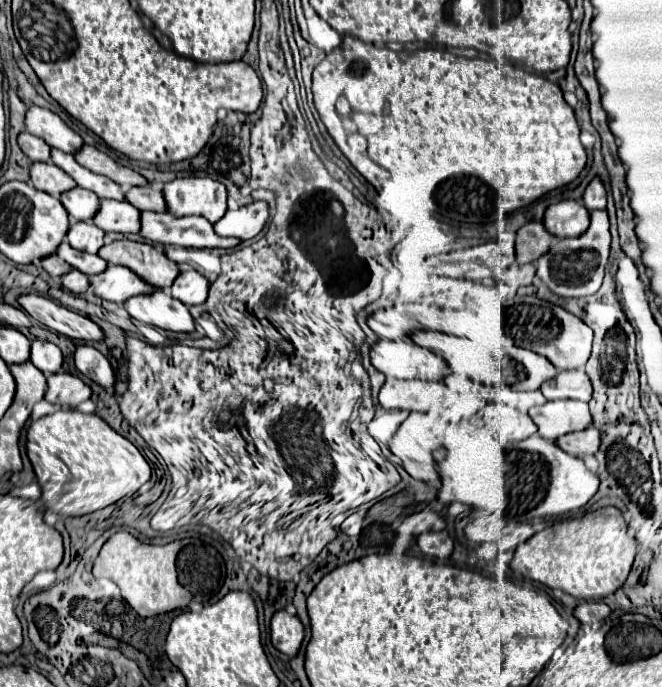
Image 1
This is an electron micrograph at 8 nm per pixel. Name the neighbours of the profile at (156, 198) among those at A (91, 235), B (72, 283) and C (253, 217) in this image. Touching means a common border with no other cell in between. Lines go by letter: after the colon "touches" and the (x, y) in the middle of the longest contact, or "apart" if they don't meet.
A: apart
B: apart
C: apart

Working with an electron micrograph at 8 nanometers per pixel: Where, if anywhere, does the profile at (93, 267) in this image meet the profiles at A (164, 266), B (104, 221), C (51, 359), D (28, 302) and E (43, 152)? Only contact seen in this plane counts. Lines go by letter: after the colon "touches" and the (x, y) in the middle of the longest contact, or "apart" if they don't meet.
A: touches (102, 259)
B: apart
C: apart
D: apart
E: apart

